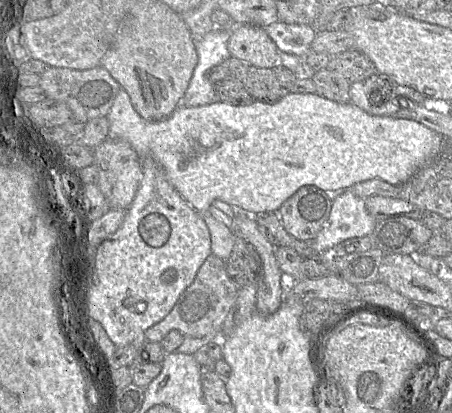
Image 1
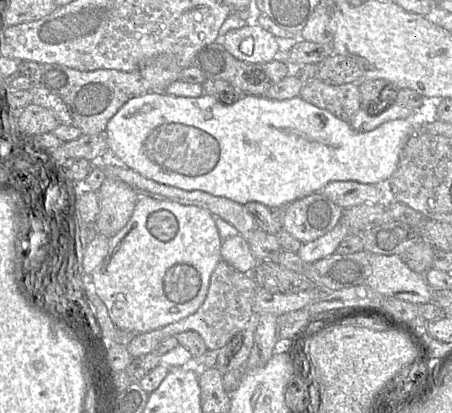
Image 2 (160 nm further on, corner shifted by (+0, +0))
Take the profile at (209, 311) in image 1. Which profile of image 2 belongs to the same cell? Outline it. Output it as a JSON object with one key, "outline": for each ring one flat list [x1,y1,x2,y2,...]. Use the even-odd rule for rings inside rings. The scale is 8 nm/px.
{"outline":[[221,260,211,274,207,296,195,313,159,329,136,335,127,344,127,351,132,357,154,352,165,338,186,331,197,332,207,349,219,350,248,323,253,323,254,327,253,301,256,291,257,287,249,273,242,273]]}

